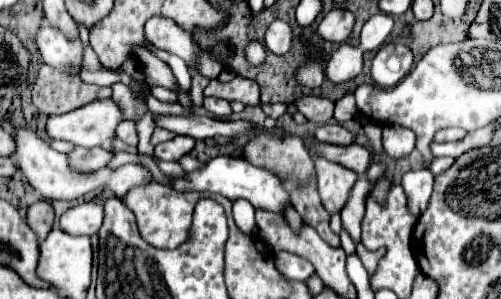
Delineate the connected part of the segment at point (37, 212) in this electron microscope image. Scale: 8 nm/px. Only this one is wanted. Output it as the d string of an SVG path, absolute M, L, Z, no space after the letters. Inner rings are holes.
M45 199L35 201L29 209L27 209L27 225L37 233L39 239L45 239L47 233L51 231L55 221L55 211L53 205Z

